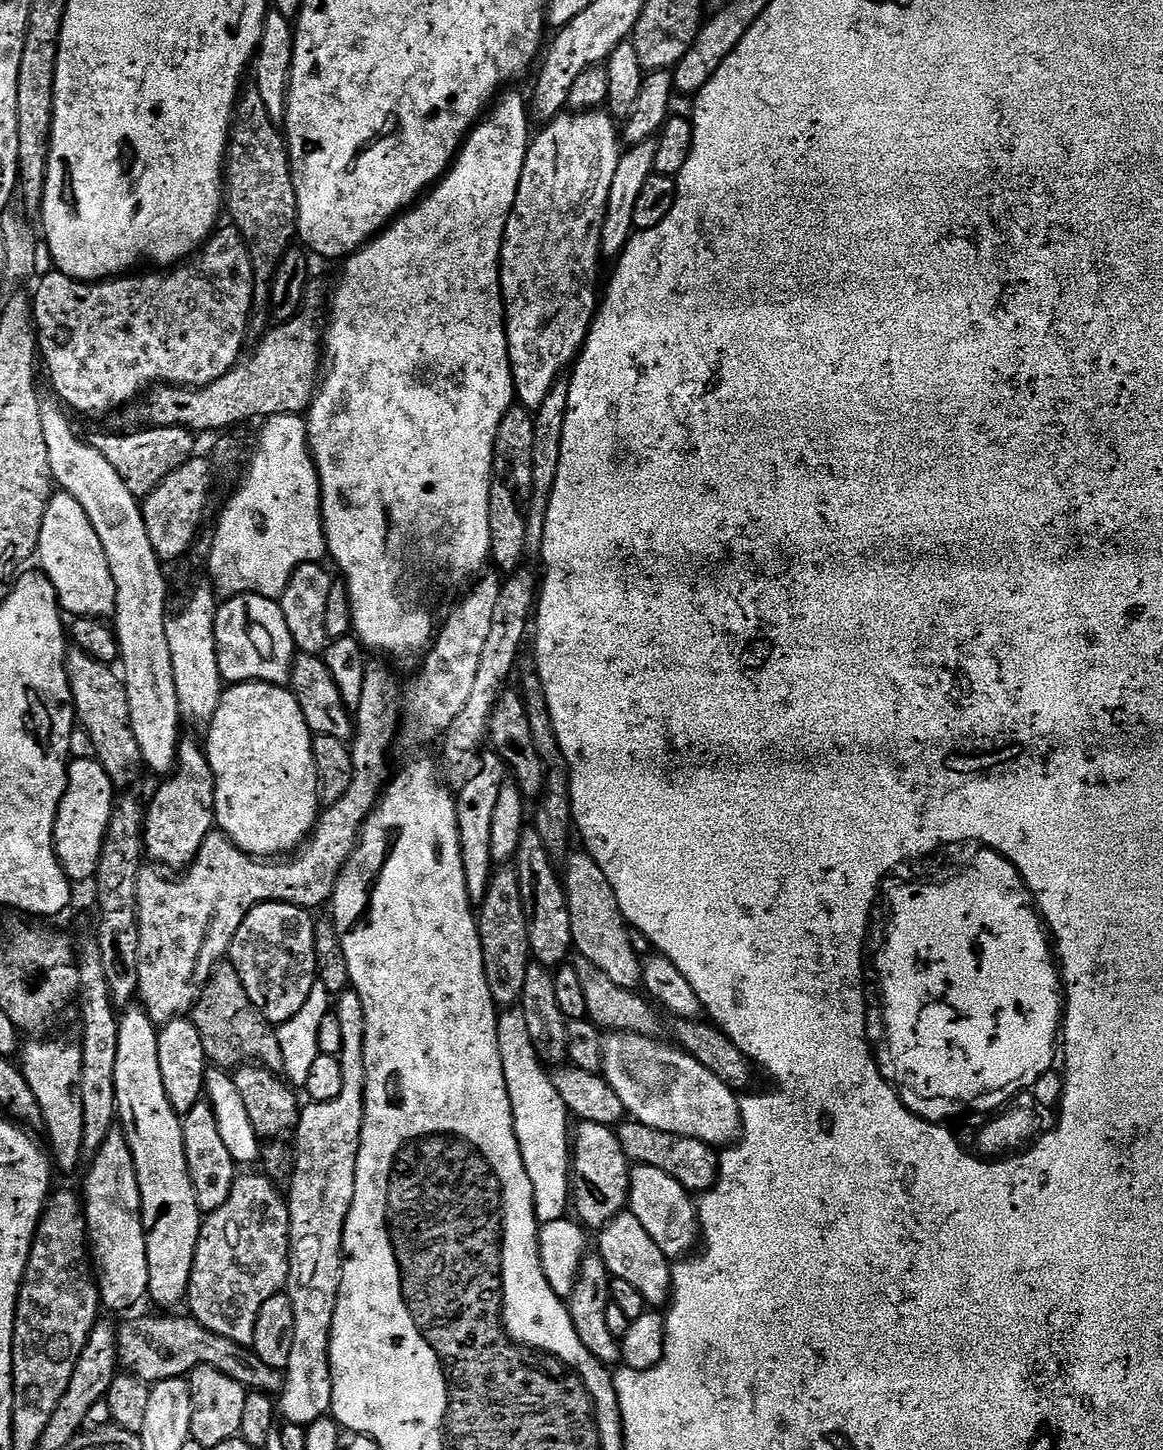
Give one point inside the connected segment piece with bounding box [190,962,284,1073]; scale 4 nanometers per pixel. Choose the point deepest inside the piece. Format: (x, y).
(234, 1033)

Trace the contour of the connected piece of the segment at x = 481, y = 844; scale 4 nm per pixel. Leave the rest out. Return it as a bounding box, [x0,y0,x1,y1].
[456,750,506,902]

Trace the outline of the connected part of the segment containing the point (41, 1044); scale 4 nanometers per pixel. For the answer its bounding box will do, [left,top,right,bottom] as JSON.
[18,1038,85,1172]

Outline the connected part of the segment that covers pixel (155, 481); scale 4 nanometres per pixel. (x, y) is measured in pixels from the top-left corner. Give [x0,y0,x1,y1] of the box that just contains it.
[90,427,197,498]

